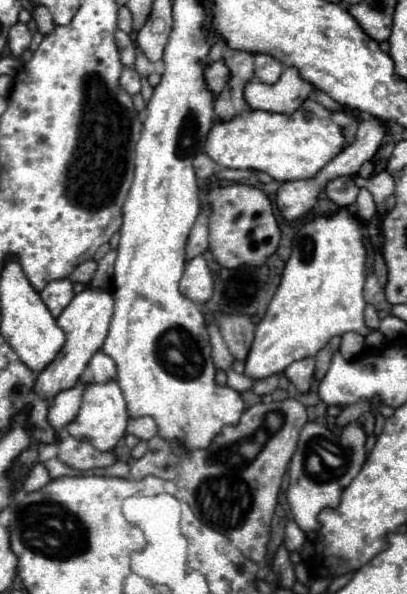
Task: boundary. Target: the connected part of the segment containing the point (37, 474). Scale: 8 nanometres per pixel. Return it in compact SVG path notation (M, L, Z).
M36 464L36 466L32 468L32 472L28 474L26 482L22 484L22 490L24 490L26 494L28 494L28 492L36 492L36 490L40 490L44 484L48 484L48 480L50 480L48 470L46 470L42 464Z

